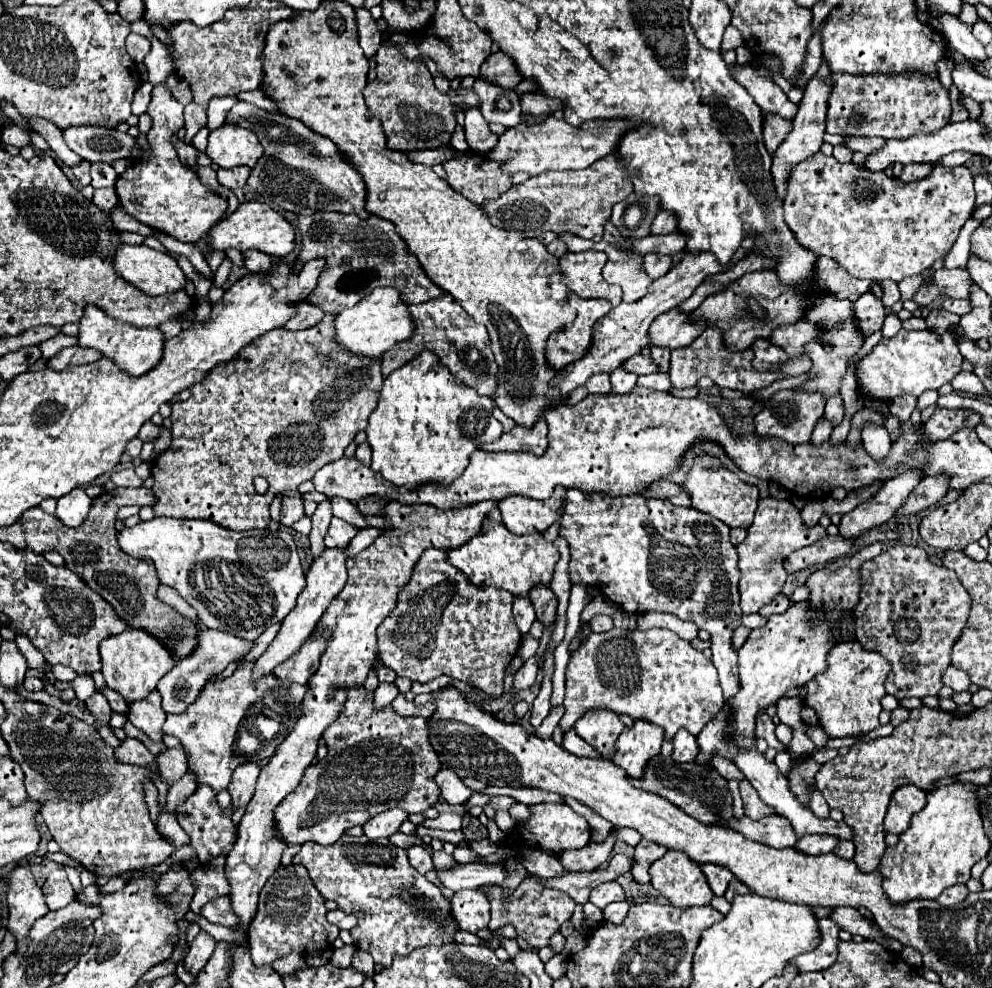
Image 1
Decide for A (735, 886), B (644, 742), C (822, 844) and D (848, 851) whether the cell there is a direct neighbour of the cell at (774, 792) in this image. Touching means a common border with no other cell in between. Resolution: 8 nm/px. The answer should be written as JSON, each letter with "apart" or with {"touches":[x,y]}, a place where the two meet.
{"A":"apart","B":"apart","C":{"touches":[820,833]},"D":{"touches":[846,839]}}

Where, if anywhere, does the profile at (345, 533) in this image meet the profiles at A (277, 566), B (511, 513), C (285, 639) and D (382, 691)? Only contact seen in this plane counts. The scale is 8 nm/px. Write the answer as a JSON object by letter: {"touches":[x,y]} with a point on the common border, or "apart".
{"A":"apart","B":"apart","C":{"touches":[335,547]},"D":"apart"}

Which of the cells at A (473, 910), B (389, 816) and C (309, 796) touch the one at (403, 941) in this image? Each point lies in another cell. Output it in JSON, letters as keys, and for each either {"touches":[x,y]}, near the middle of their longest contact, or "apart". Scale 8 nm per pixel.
{"A":{"touches":[452,915]},"B":{"touches":[374,840]},"C":{"touches":[321,844]}}

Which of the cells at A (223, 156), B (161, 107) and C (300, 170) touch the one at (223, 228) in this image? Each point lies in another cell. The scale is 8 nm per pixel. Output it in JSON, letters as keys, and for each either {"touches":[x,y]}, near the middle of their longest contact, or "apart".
{"A":"apart","B":{"touches":[210,229]},"C":{"touches":[271,204]}}

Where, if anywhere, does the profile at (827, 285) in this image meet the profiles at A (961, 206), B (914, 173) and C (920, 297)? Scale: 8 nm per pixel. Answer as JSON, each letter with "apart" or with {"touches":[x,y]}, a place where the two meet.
{"A":{"touches":[846,269]},"B":"apart","C":"apart"}

